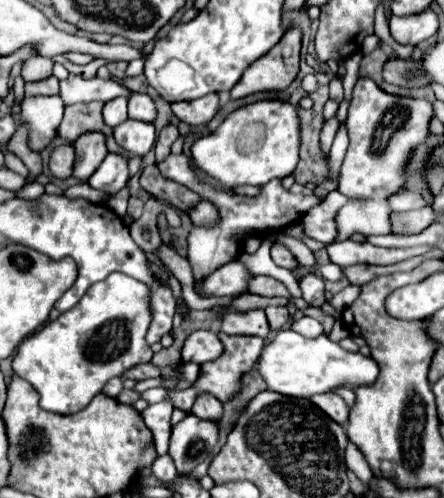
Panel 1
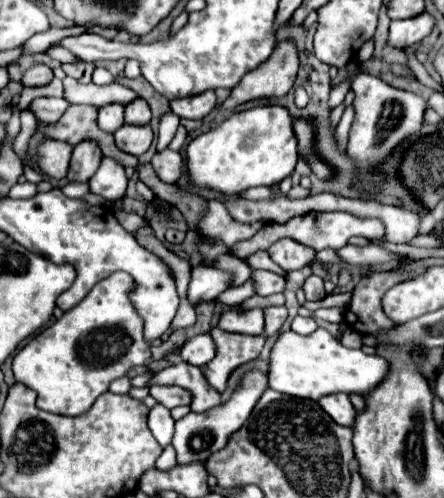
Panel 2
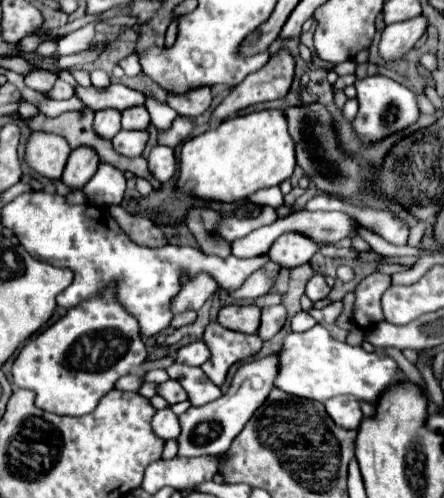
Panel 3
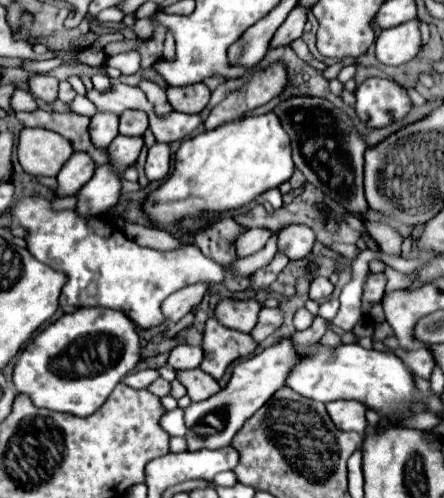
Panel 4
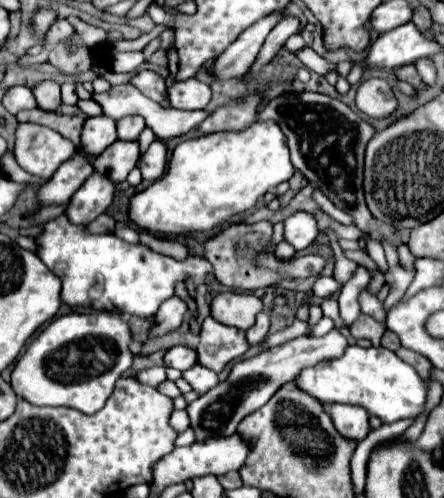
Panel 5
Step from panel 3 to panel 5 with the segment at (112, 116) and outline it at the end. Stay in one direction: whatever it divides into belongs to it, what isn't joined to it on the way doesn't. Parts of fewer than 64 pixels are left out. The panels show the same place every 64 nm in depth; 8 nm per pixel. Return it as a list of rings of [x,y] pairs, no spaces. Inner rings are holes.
[[[100,114],[94,118],[88,118],[82,132],[82,144],[86,156],[98,156],[102,154],[114,140],[116,140],[116,120]]]

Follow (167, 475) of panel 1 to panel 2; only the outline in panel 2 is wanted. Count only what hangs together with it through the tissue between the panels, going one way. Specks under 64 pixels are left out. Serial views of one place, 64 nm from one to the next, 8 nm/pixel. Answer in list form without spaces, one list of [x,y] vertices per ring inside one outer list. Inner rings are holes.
[[[168,446],[164,452],[162,452],[162,456],[156,460],[156,470],[160,470],[160,472],[168,472],[168,470],[172,470],[176,466],[176,452],[172,452],[172,446]]]

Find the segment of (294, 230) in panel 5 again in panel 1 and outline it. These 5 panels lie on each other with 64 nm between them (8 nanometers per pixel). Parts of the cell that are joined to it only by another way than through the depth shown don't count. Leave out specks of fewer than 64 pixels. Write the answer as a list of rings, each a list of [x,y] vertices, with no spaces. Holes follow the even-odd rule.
[[[274,244],[274,246],[272,246],[272,260],[274,260],[274,264],[276,264],[276,266],[288,268],[288,270],[294,270],[294,268],[298,266],[296,258],[292,256],[292,252],[290,252],[290,250],[286,250],[286,248],[284,248],[284,246],[280,246],[280,244]]]

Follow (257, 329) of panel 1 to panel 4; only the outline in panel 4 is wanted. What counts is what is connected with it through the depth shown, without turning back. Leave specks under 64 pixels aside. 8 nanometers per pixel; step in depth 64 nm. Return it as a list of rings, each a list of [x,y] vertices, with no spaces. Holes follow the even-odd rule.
[[[222,300],[216,306],[216,318],[232,330],[252,332],[258,322],[260,308],[262,306],[256,300]]]

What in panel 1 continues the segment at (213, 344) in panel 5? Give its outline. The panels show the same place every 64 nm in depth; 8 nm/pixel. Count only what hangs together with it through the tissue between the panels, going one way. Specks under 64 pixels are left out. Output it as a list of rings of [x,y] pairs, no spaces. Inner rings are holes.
[[[220,334],[220,340],[224,340],[224,354],[211,362],[201,365],[200,378],[198,382],[194,382],[191,387],[182,391],[173,391],[169,389],[156,387],[151,388],[141,393],[141,398],[147,401],[150,405],[161,402],[168,398],[170,402],[174,402],[174,408],[184,410],[186,414],[190,414],[196,396],[200,394],[212,394],[216,396],[222,404],[232,400],[238,392],[240,392],[240,380],[246,372],[250,372],[254,368],[254,364],[260,358],[260,352],[264,348],[264,340],[258,336],[224,336]]]

